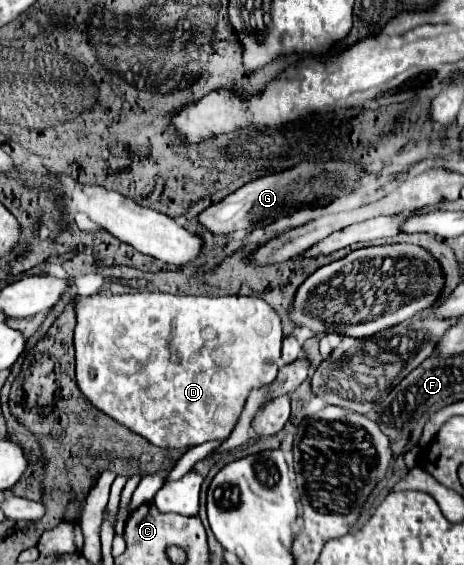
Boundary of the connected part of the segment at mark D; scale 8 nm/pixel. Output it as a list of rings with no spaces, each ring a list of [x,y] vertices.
[[[95,293],[89,297],[73,297],[77,327],[75,327],[75,351],[77,351],[77,385],[83,395],[93,401],[101,411],[105,411],[115,421],[123,423],[137,435],[145,437],[149,443],[163,449],[191,449],[199,443],[213,439],[227,439],[243,411],[247,395],[255,387],[273,383],[277,375],[277,365],[281,357],[281,317],[279,313],[259,297],[181,297],[169,293],[127,293],[127,295],[105,295]]]

